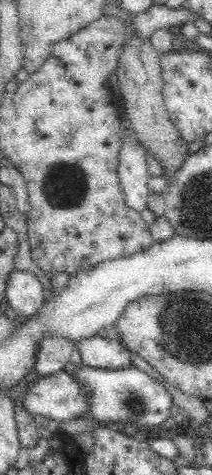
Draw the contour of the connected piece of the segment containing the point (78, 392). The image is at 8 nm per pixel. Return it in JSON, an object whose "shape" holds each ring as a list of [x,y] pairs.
{"shape":[[[61,370],[31,381],[26,396],[19,403],[29,416],[40,414],[61,422],[83,417],[87,410],[87,395],[70,372]]]}

